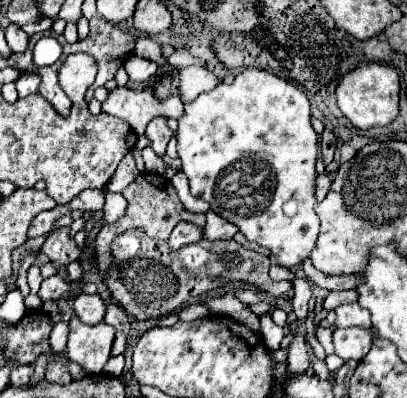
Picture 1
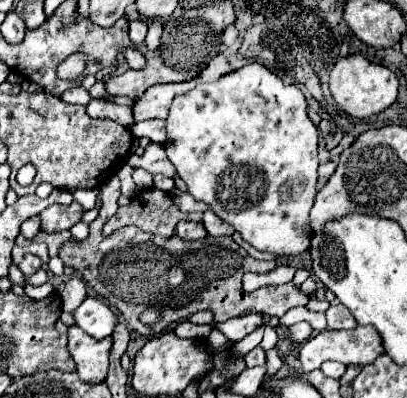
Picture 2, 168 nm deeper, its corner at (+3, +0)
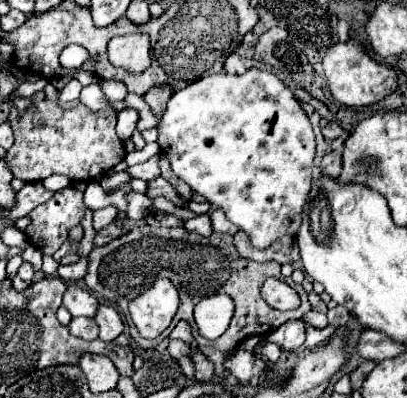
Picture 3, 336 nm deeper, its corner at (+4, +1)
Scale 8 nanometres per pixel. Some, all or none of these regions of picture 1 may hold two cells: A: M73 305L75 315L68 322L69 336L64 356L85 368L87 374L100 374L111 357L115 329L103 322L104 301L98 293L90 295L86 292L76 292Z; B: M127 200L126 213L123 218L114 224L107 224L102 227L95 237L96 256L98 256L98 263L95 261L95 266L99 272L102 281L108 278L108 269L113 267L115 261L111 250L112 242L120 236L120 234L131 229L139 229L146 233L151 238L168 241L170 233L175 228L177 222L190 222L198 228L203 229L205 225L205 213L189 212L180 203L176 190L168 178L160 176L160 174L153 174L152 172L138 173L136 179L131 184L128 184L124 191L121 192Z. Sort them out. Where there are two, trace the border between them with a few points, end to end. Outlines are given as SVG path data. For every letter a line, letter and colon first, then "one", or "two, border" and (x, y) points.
A: two, border (75, 315), (90, 324), (102, 321)
B: one

